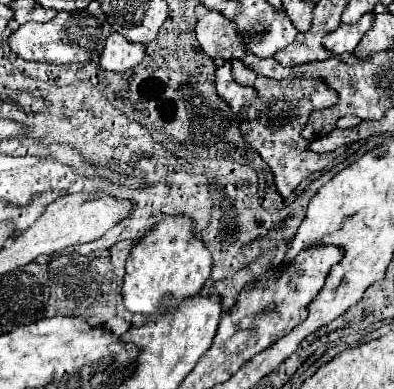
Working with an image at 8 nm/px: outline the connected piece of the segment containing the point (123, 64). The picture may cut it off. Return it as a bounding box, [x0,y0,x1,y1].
[99,33,145,73]

